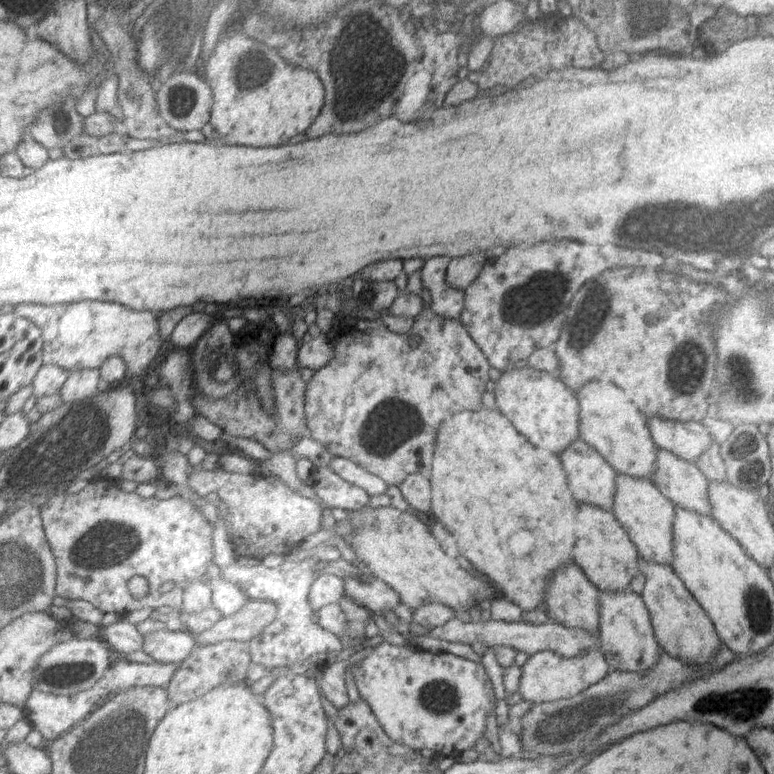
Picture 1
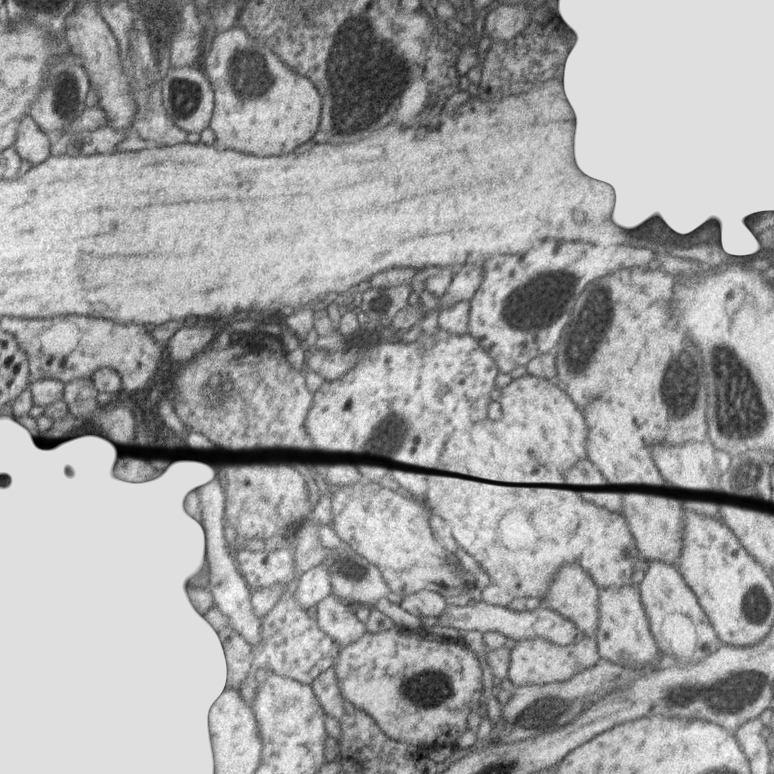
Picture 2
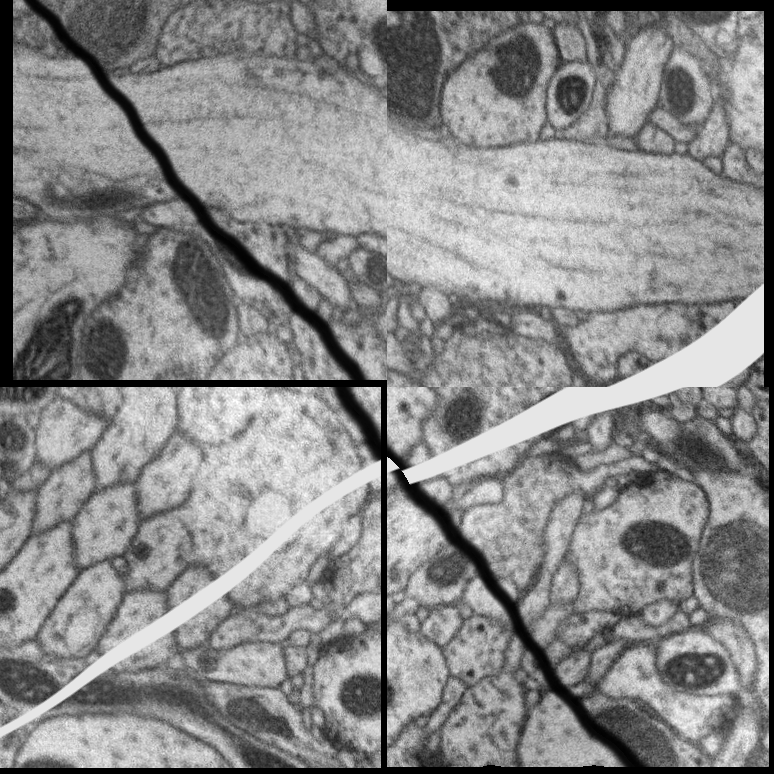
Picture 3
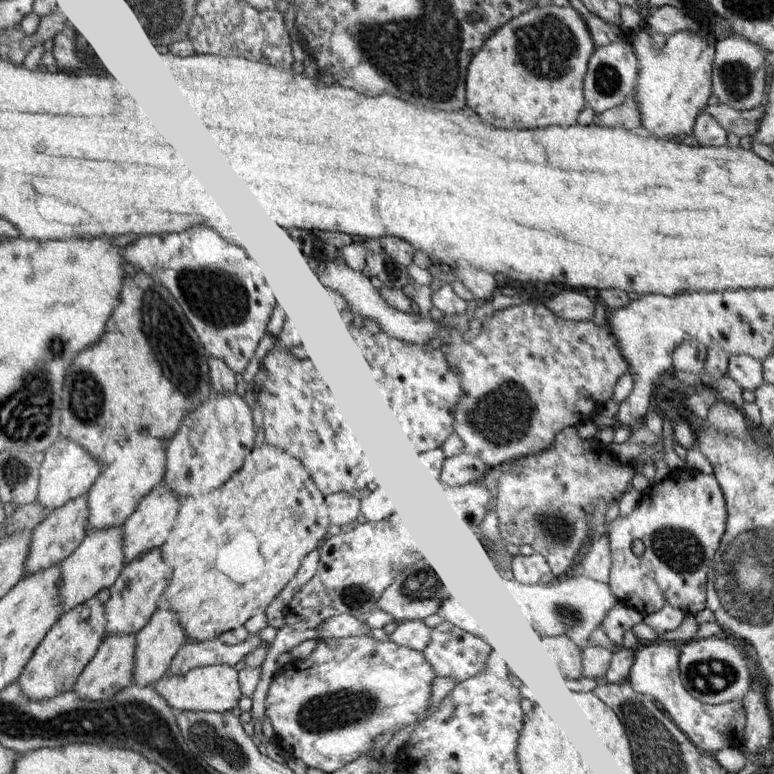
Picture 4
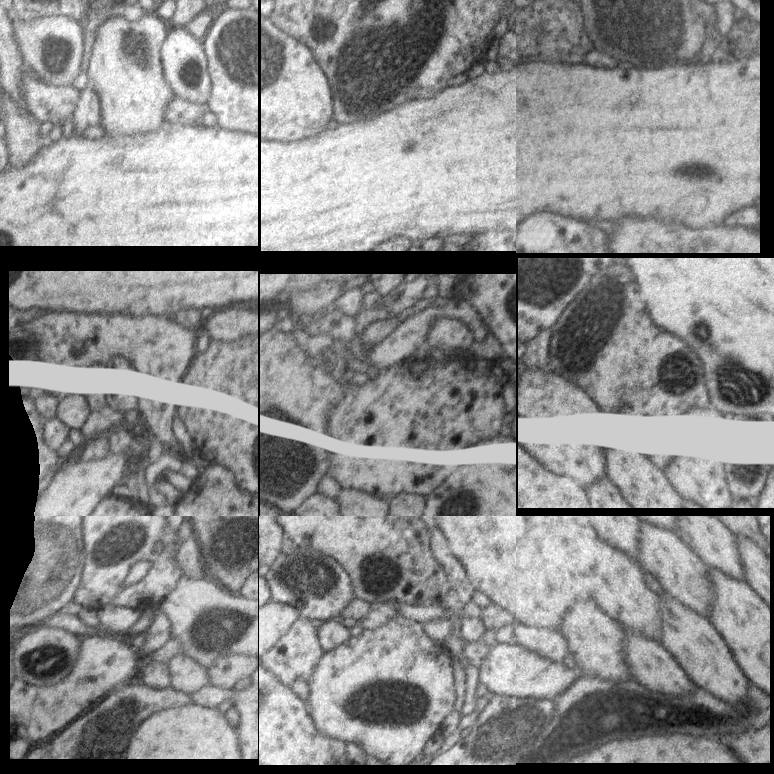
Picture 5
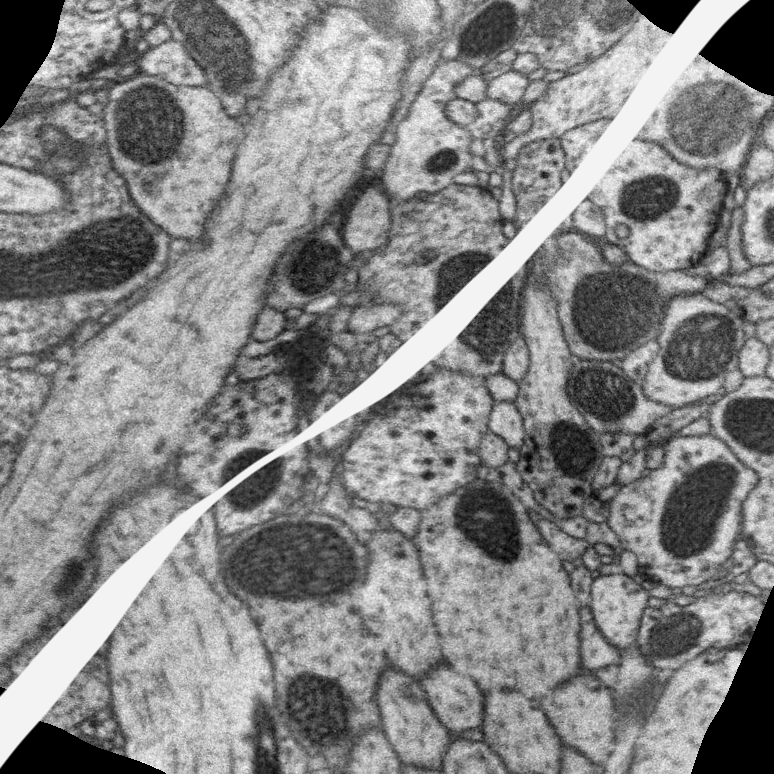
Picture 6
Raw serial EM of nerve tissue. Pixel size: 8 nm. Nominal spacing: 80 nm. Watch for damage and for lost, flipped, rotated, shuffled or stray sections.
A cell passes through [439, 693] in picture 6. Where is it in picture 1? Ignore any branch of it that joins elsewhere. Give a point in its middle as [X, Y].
[590, 480]

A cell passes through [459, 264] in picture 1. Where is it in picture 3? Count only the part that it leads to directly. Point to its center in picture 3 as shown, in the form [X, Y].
[314, 271]

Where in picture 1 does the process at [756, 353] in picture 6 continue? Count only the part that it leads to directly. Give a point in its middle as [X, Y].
[164, 647]

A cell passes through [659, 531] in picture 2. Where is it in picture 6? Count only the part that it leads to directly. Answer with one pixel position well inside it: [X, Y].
[478, 773]

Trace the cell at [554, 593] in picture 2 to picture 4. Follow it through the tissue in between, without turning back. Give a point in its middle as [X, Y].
[158, 643]

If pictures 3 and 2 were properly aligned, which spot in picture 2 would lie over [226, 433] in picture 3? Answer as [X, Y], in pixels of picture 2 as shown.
[551, 467]

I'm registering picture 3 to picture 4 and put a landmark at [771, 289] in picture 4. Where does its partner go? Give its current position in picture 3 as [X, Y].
[709, 302]

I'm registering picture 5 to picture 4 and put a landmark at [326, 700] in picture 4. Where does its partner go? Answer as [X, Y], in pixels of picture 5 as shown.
[405, 689]

